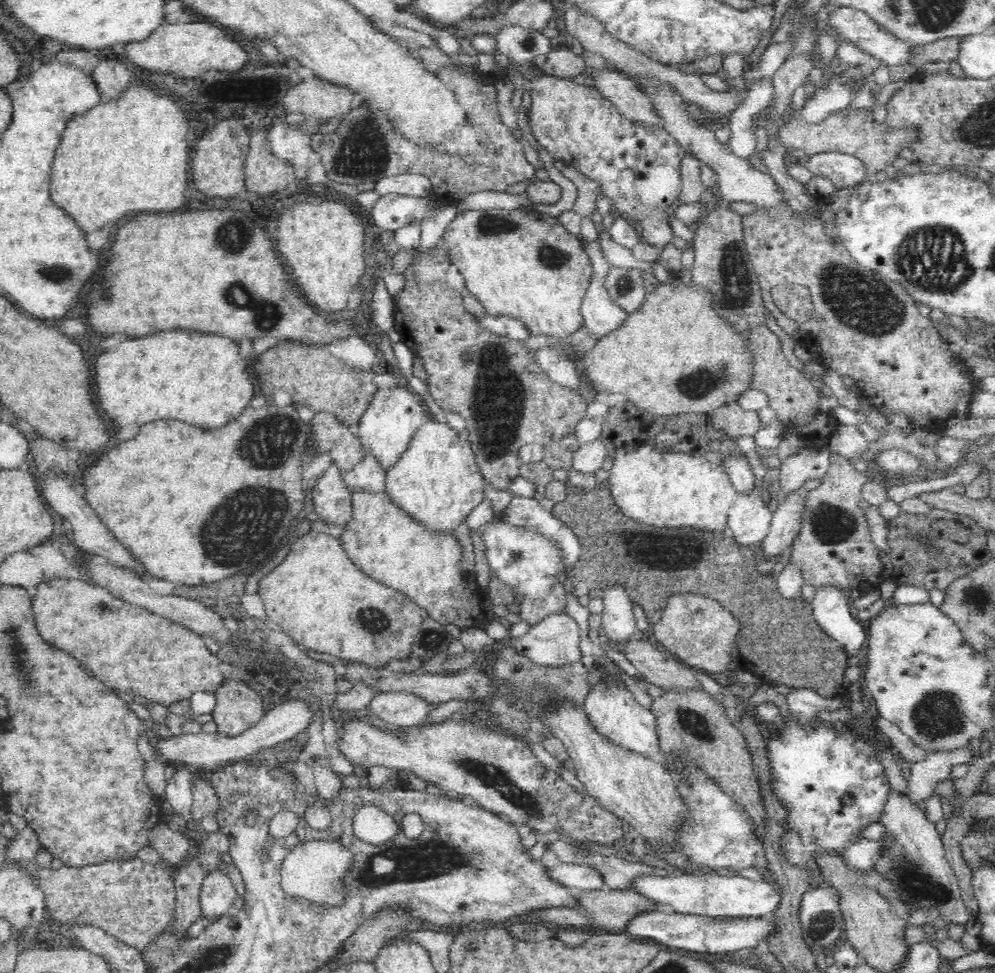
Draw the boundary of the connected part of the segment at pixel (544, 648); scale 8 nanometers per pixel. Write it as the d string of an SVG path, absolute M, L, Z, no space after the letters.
M567 612L551 614L540 622L529 627L529 631L521 637L512 637L508 647L512 647L518 654L528 656L536 664L568 664L574 660L580 660L579 648L580 631L578 623Z

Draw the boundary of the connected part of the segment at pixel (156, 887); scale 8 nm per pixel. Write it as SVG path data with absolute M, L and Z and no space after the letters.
M26 828L5 845L6 862L16 862L32 874L44 894L46 916L61 927L93 924L142 952L160 933L169 930L175 910L175 881L166 865L151 865L135 859L116 859L81 867L63 865L53 870L39 865L36 852L41 848L36 832Z

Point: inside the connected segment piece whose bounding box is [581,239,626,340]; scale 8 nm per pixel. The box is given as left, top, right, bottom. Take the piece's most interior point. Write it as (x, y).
(600, 315)

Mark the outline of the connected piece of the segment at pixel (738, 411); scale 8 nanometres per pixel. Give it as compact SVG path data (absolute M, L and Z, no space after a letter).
M737 401L714 408L709 414L714 426L734 441L738 436L755 436L760 429L758 411L746 410Z

